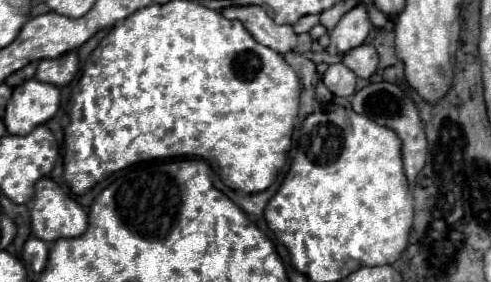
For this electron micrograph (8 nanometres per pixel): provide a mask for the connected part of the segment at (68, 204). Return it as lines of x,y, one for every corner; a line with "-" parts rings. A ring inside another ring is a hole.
41,178
35,184
31,228
33,234
45,242
75,238
87,228
87,214
59,188
57,182

